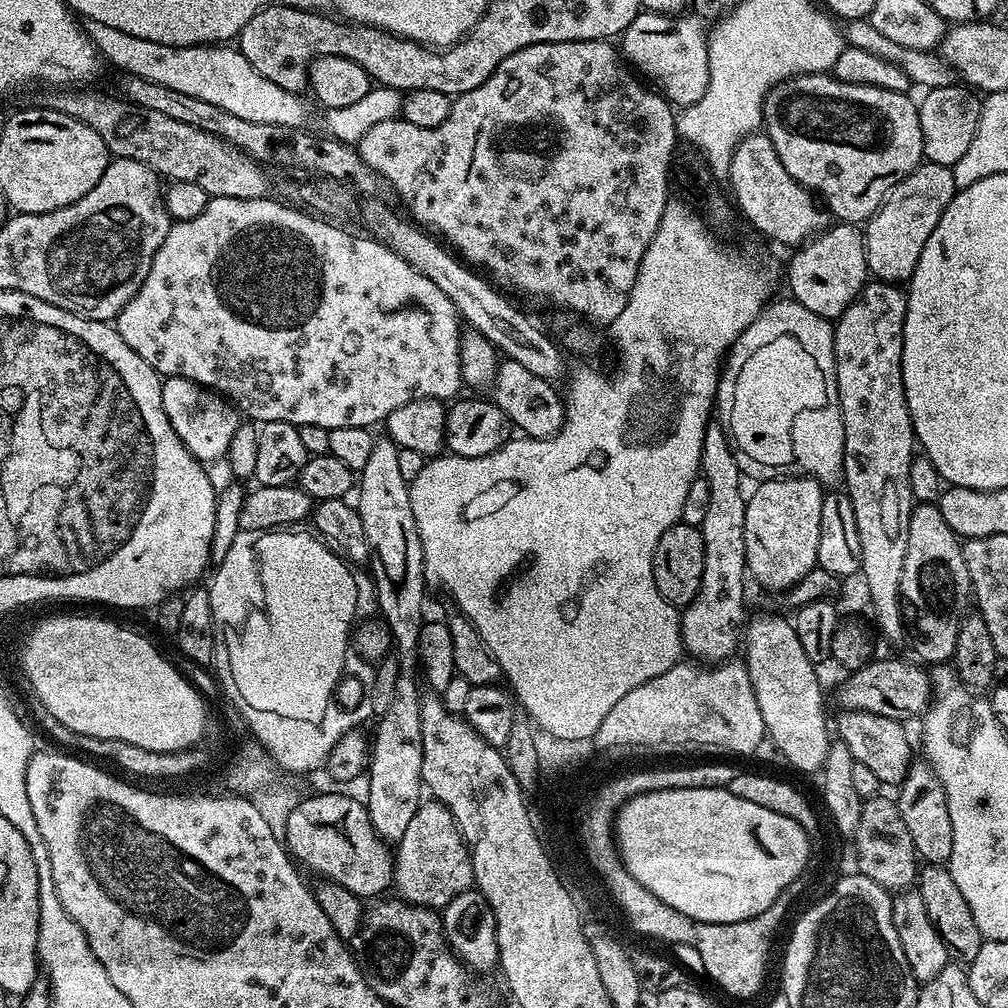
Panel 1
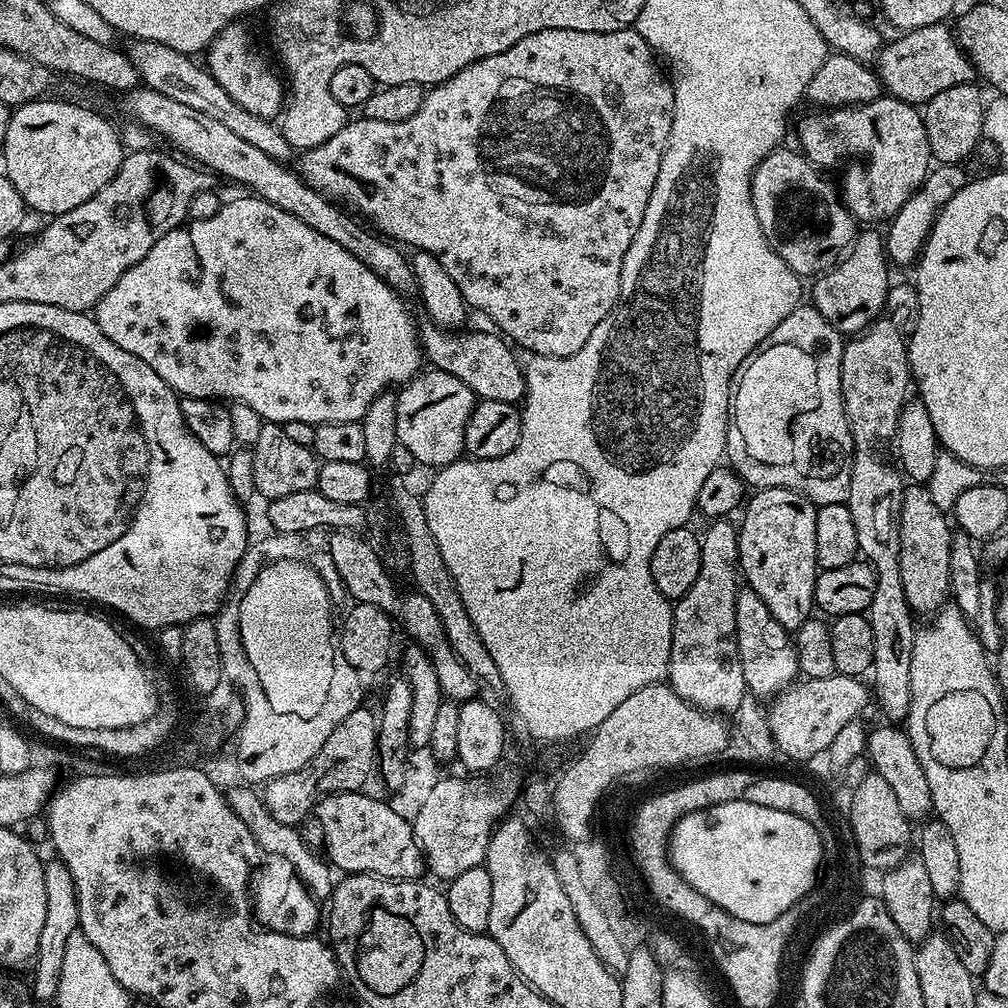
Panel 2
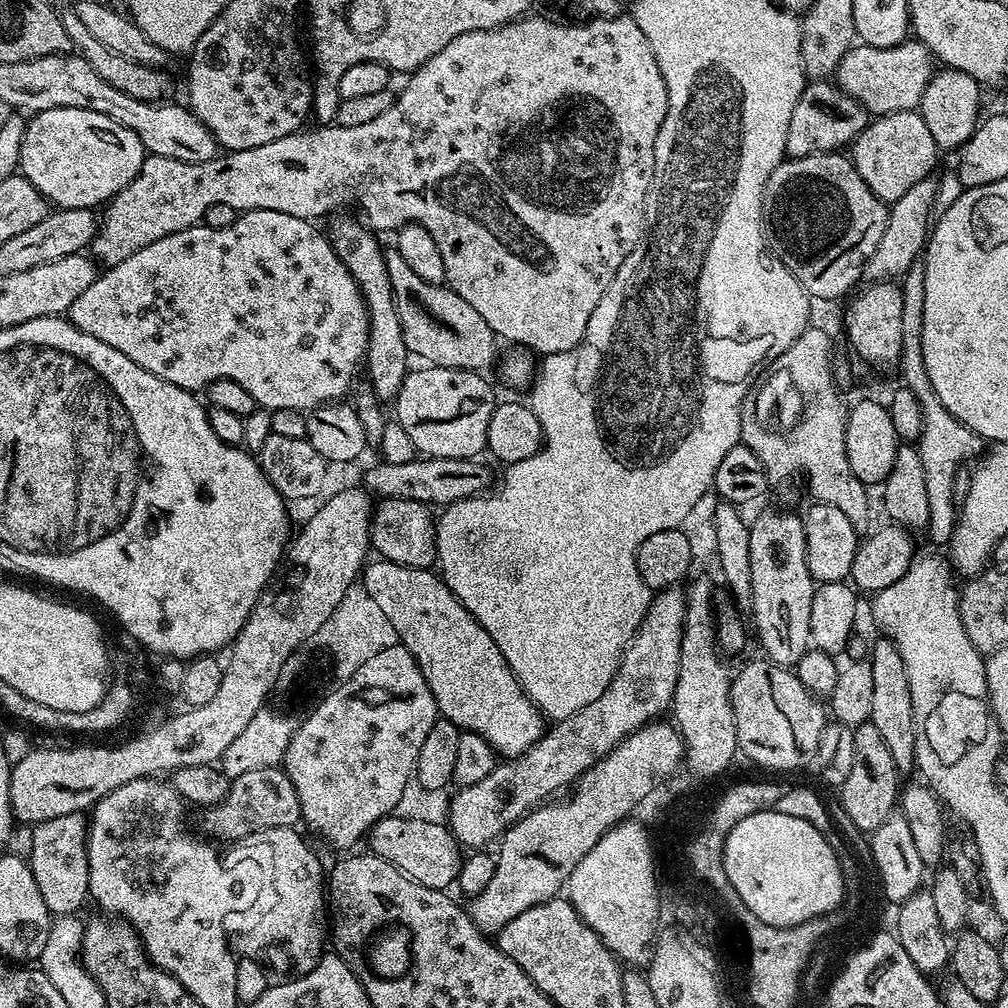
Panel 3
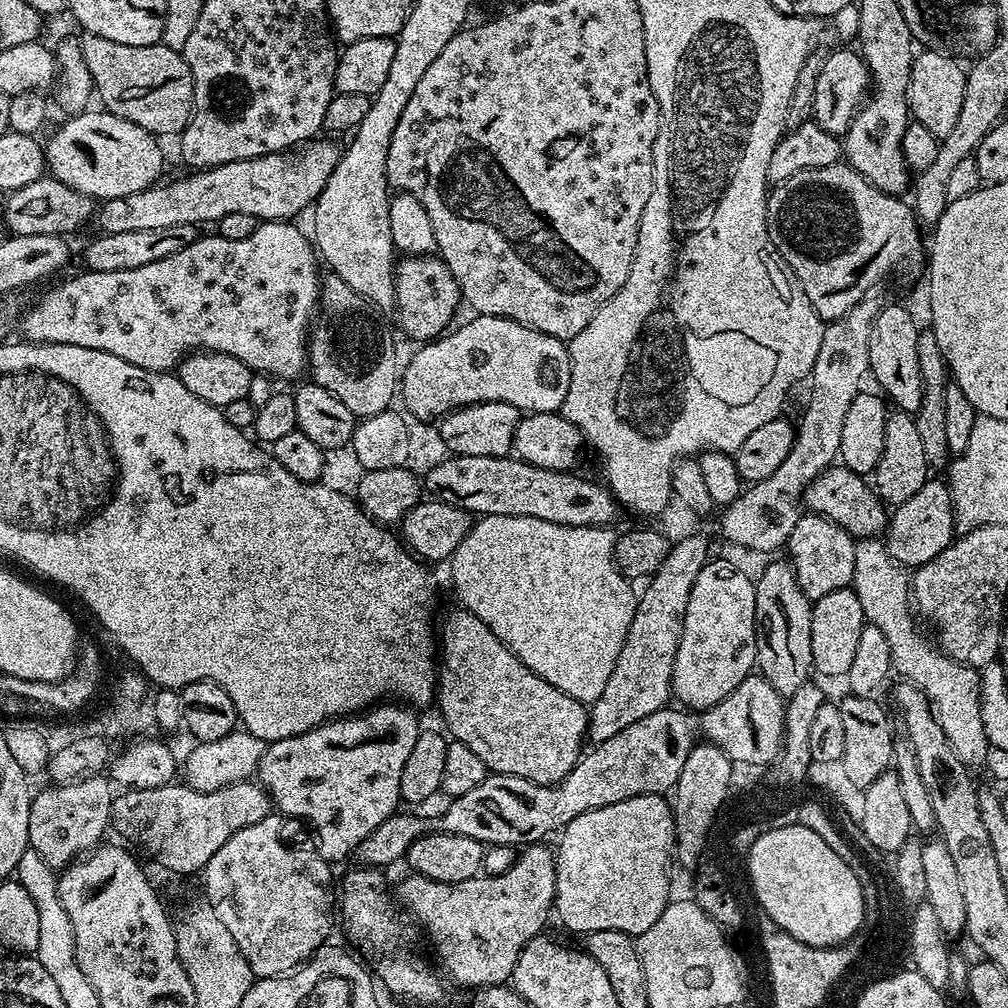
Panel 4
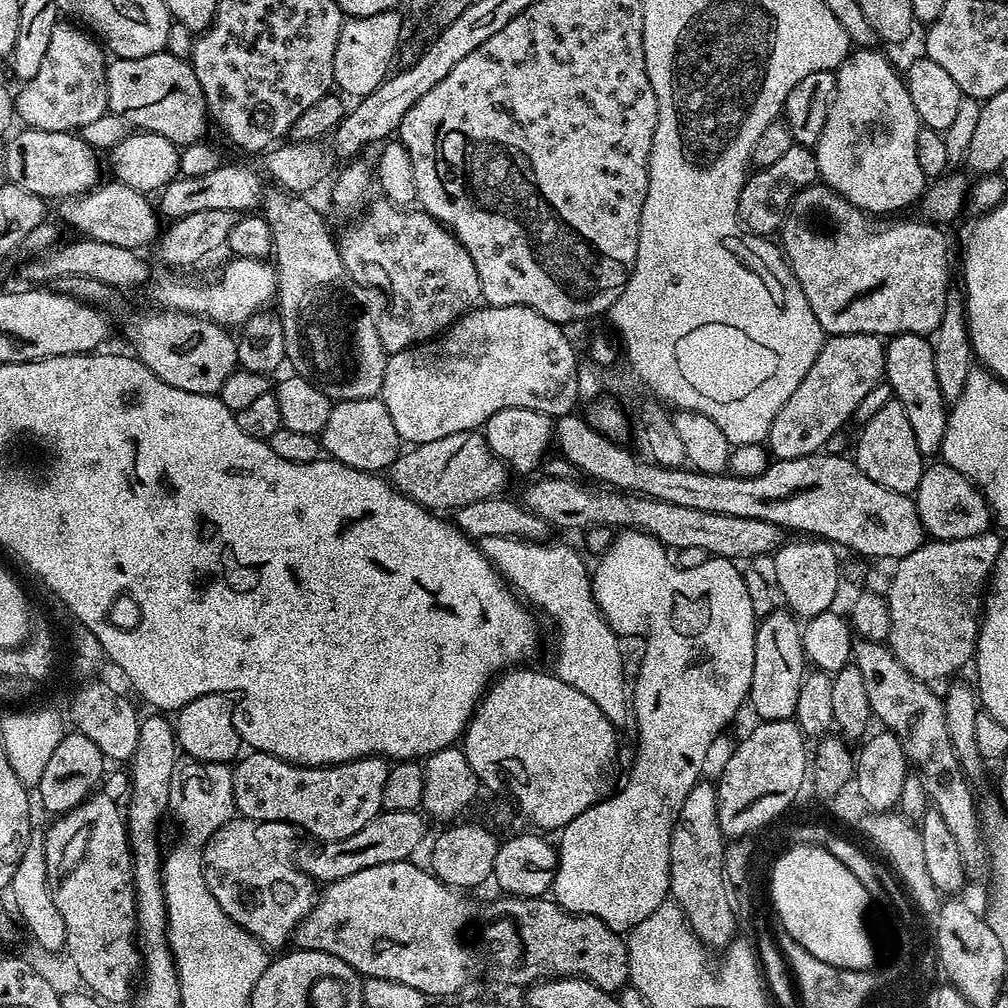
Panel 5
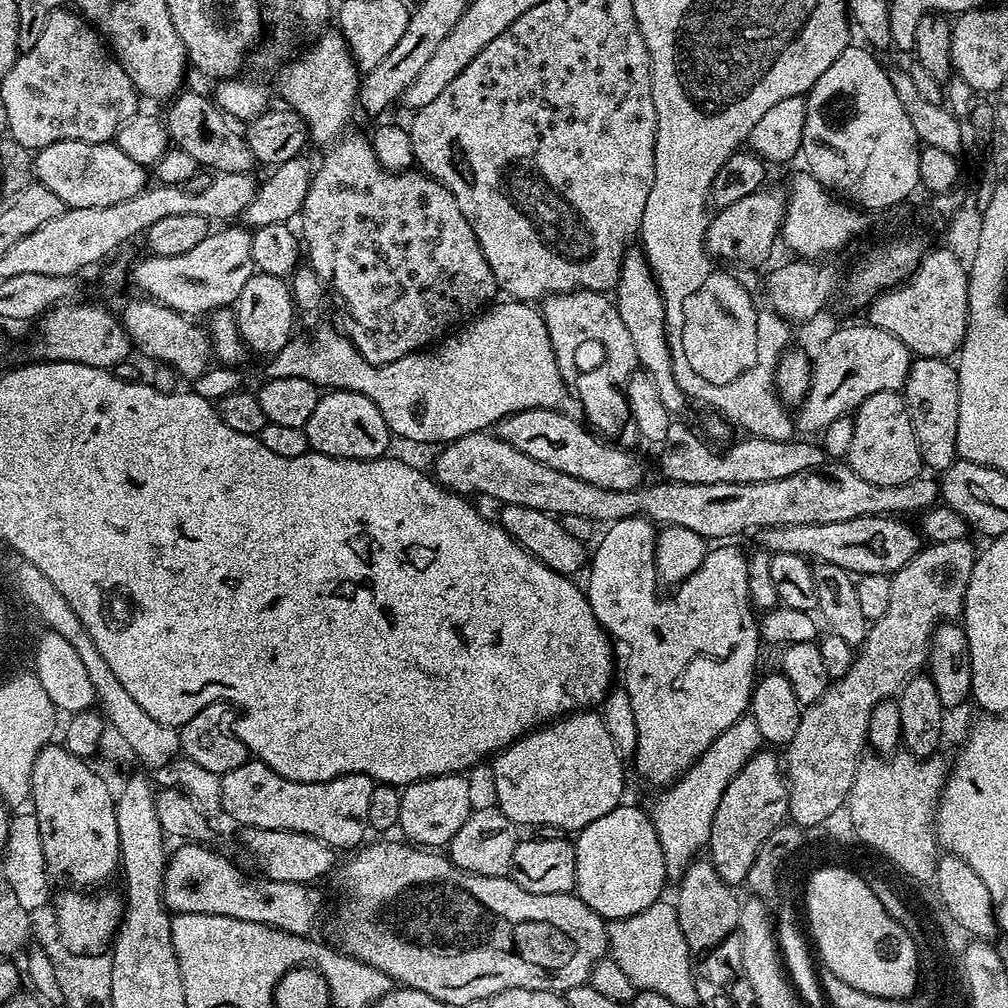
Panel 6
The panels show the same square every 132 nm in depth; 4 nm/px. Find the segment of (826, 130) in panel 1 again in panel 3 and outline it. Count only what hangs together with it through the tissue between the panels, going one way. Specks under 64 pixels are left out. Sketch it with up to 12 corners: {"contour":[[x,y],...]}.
{"contour":[[916,110],[875,117],[850,145],[872,193],[902,198],[938,149]]}

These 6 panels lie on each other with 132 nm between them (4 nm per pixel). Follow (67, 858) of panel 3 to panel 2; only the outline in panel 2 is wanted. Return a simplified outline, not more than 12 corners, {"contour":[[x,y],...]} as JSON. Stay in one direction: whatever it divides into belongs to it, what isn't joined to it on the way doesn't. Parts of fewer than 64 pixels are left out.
{"contour":[[59,858],[44,866],[46,926],[30,992],[55,1001],[62,954],[78,931],[78,894]]}

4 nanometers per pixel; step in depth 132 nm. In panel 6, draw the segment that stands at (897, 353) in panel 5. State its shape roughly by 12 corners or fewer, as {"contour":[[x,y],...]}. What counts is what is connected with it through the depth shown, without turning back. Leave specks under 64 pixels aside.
{"contour":[[913,359],[902,395],[921,465],[958,459],[959,390],[947,359]]}

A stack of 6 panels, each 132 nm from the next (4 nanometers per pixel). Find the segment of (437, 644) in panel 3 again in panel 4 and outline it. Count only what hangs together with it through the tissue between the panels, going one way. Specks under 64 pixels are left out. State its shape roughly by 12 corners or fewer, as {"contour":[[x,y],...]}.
{"contour":[[456,606],[438,636],[447,735],[492,774],[562,782],[585,701]]}

